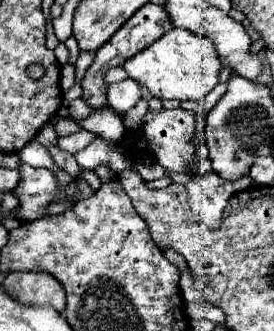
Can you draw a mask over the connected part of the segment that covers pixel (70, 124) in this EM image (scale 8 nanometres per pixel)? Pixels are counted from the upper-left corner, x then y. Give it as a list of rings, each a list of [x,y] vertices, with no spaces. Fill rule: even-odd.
[[[60,117],[58,123],[56,123],[56,133],[58,133],[58,137],[72,135],[72,133],[78,131],[78,129],[80,129],[80,127],[78,127],[74,121],[70,121],[70,117]]]

